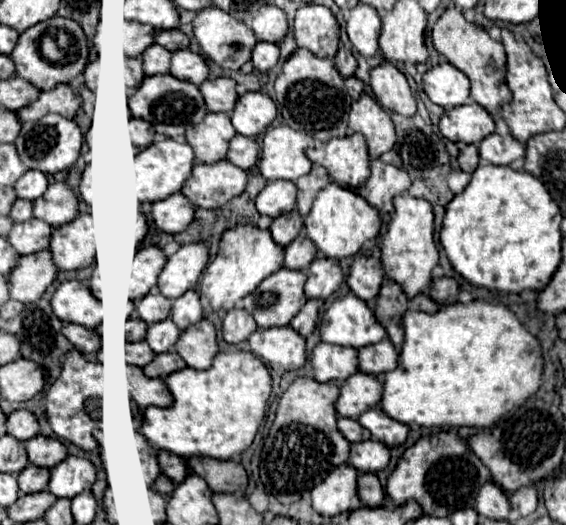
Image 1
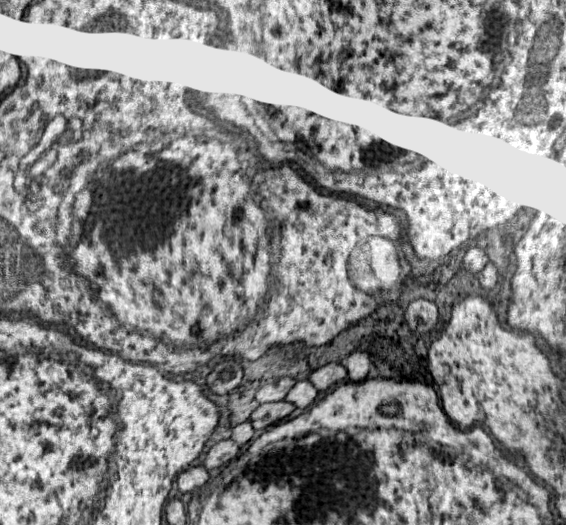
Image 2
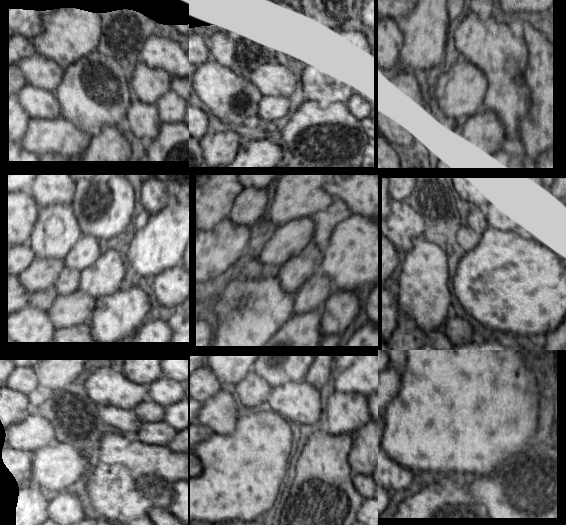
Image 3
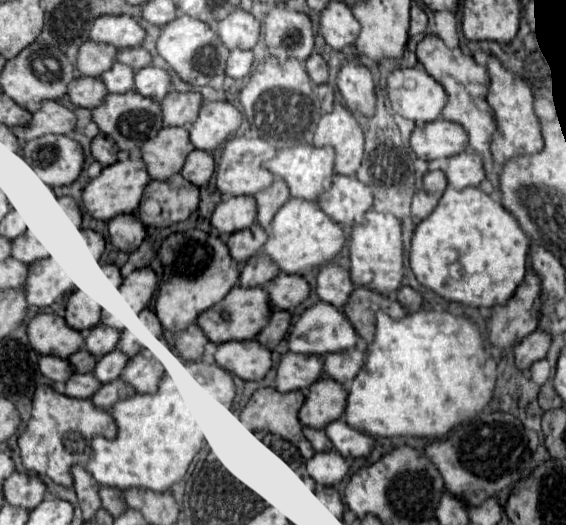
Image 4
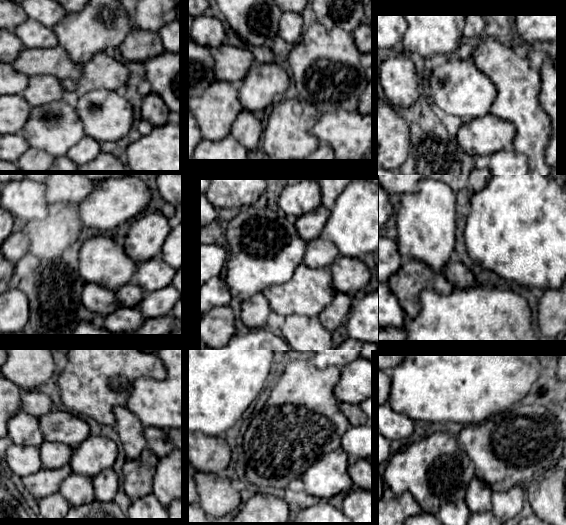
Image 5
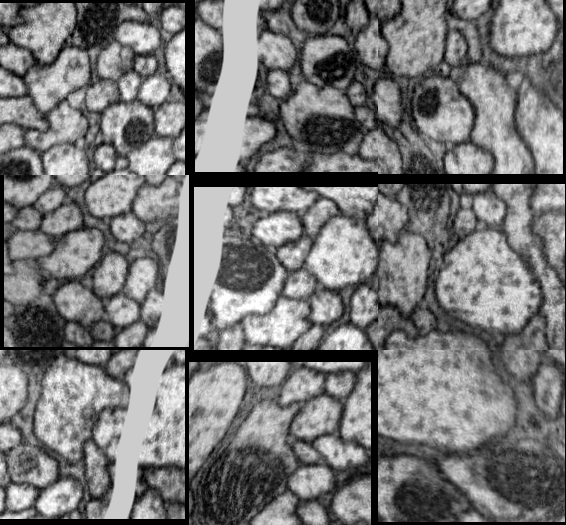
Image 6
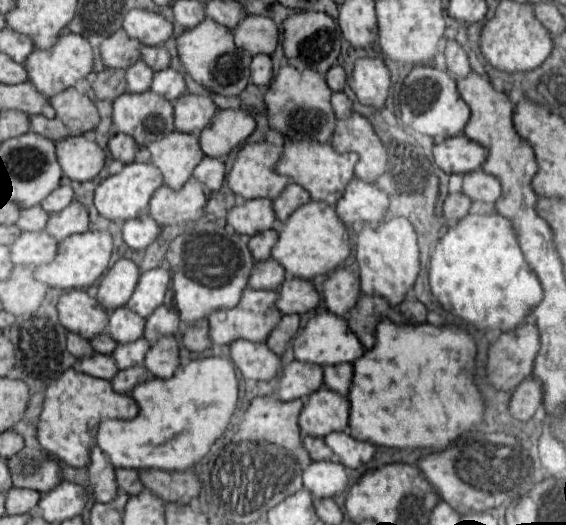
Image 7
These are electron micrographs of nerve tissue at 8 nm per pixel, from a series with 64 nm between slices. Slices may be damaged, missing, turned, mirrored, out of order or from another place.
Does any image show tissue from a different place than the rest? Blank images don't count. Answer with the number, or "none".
2

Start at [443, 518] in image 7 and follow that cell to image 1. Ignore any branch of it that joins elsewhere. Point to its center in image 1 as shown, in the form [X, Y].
[492, 502]

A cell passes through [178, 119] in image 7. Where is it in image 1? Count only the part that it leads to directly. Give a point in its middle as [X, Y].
[220, 95]

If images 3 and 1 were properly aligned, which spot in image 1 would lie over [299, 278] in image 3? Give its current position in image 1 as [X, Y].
[286, 235]

